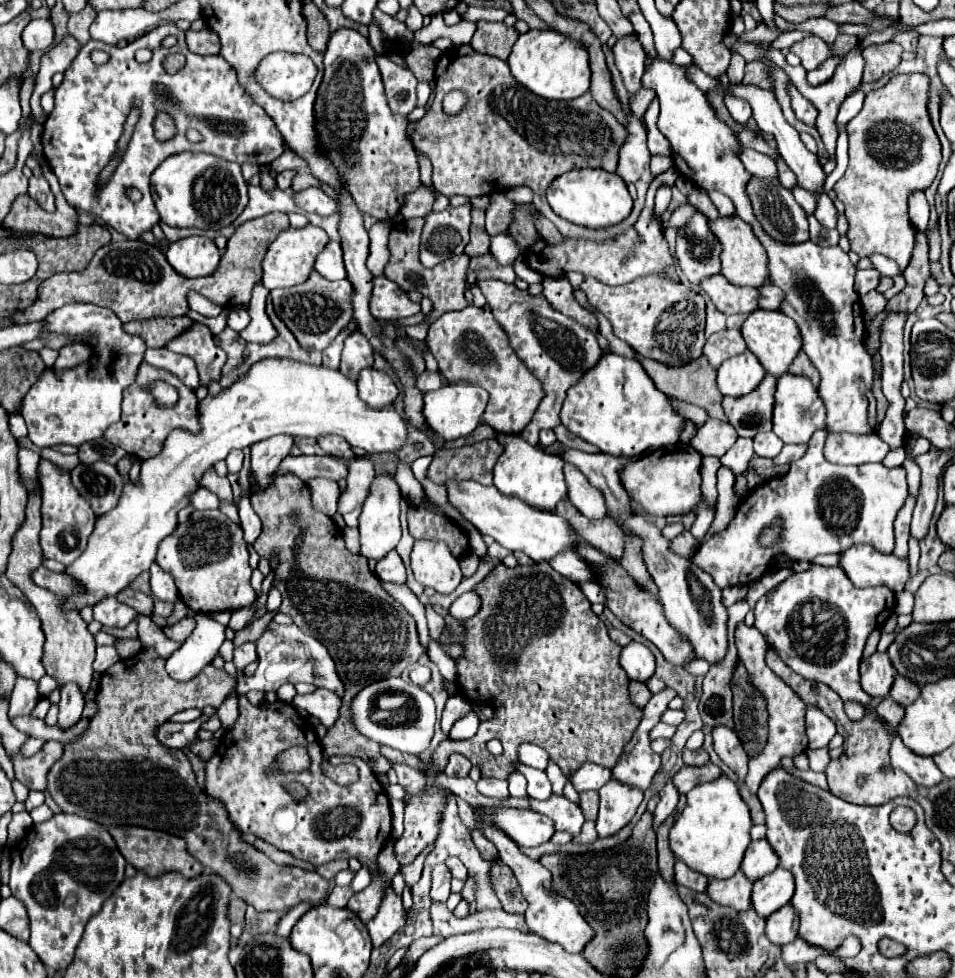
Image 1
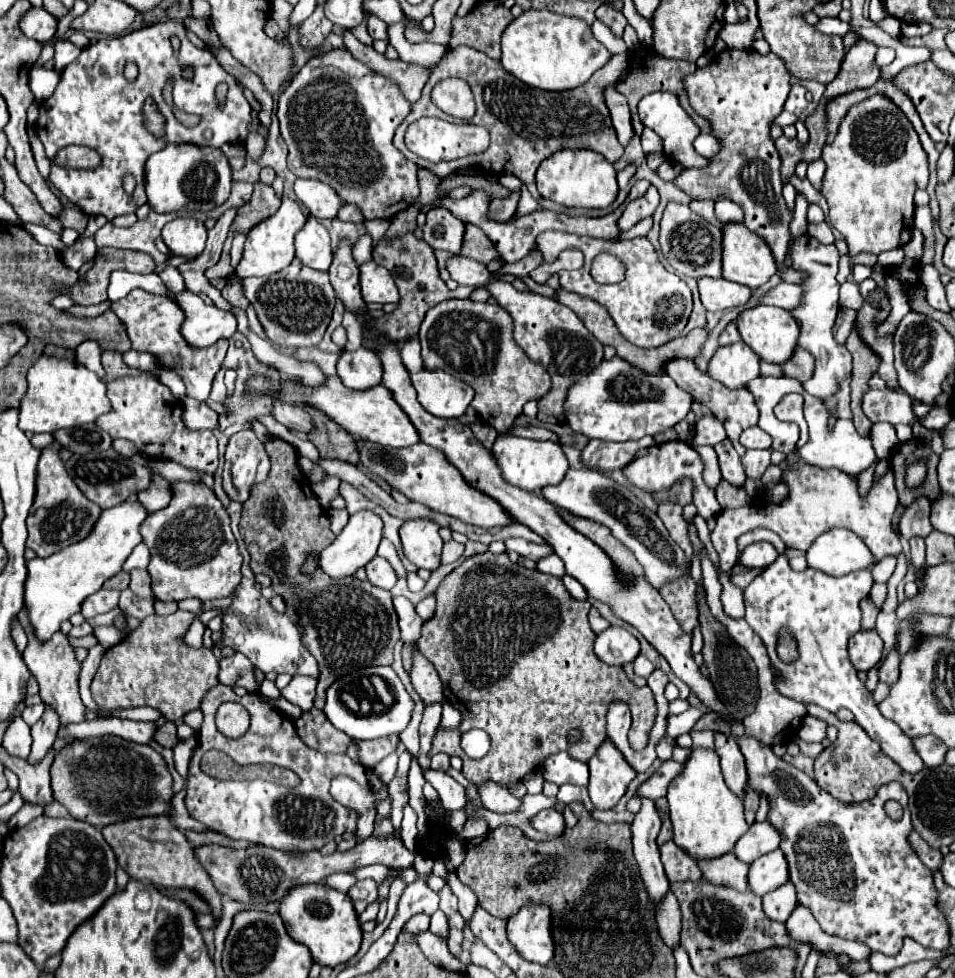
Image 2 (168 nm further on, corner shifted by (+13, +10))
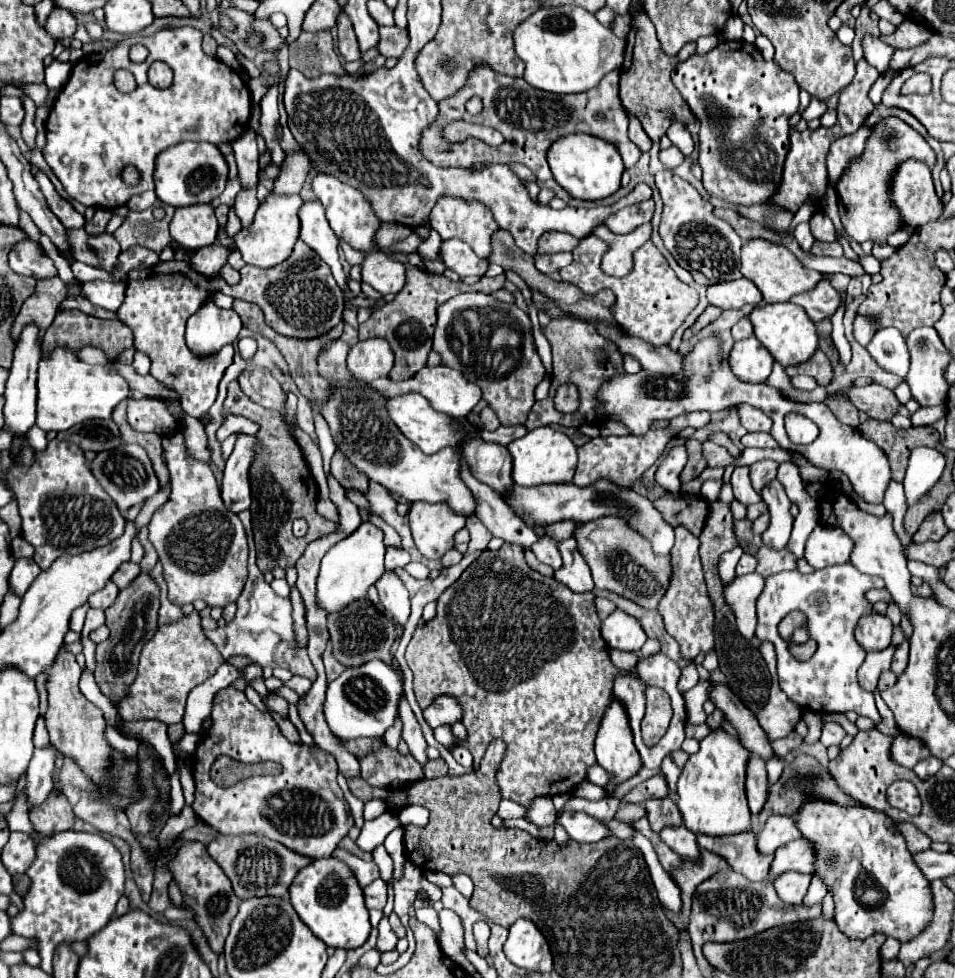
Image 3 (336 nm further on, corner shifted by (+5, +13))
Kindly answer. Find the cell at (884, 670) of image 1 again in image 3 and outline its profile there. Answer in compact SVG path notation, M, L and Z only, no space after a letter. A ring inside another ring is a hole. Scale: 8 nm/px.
M869 613L867 617L861 617L855 627L855 639L859 645L865 647L865 651L883 651L891 643L893 623L887 615L881 613Z

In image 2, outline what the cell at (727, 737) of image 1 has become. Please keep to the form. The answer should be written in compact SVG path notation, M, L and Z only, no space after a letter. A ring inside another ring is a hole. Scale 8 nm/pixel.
M715 732L715 752L721 758L721 770L725 776L727 786L737 794L743 796L747 788L747 772L745 772L745 760L739 750L739 744L735 736L725 736L721 732Z

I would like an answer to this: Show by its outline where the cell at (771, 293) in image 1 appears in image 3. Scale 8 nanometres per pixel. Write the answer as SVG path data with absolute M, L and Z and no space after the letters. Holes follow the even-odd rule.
M827 279L819 283L819 289L815 289L815 293L801 293L801 297L793 297L791 301L801 305L815 323L831 319L833 313L843 305L841 293L833 289Z

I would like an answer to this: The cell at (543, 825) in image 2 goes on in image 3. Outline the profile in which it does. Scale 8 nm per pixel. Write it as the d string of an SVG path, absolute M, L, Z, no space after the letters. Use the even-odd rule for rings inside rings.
M565 811L557 817L557 821L565 827L569 837L577 843L595 843L595 841L601 841L611 835L609 827L603 821L589 817L587 813L581 813L581 811L579 813Z

